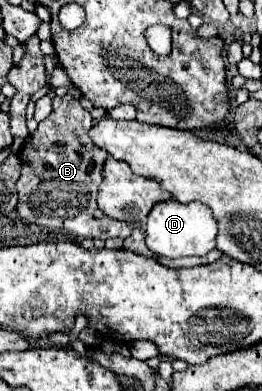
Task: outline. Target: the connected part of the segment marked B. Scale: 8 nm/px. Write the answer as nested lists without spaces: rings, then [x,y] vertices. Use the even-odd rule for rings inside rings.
[[[70,94],[54,98],[52,114],[38,124],[36,132],[26,138],[22,150],[18,152],[22,172],[20,172],[20,178],[16,184],[16,190],[18,190],[16,214],[22,222],[38,224],[38,226],[44,226],[50,230],[68,230],[82,238],[98,236],[102,240],[108,240],[108,238],[116,238],[116,236],[120,236],[120,238],[130,236],[130,232],[132,232],[130,224],[108,218],[96,204],[98,186],[102,184],[102,164],[106,164],[108,156],[106,156],[106,152],[102,152],[100,148],[96,148],[90,142],[90,138],[88,138],[90,126],[92,126],[90,112],[84,110],[76,98],[72,98]]]

